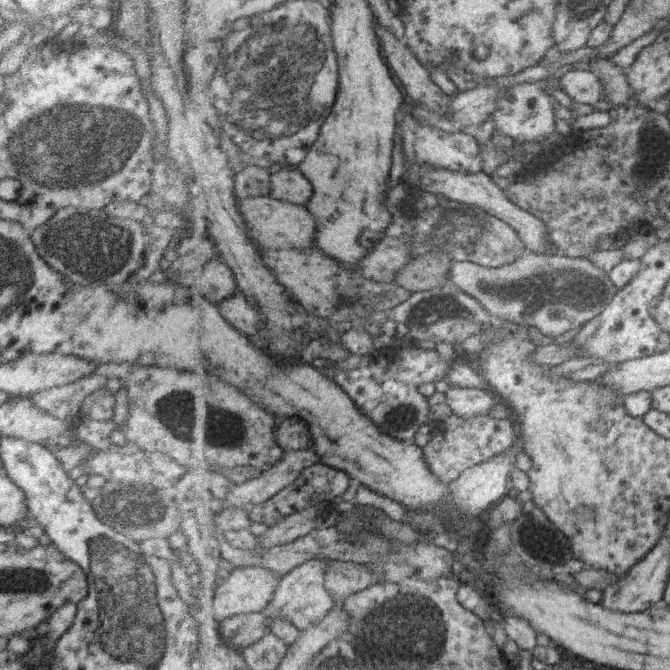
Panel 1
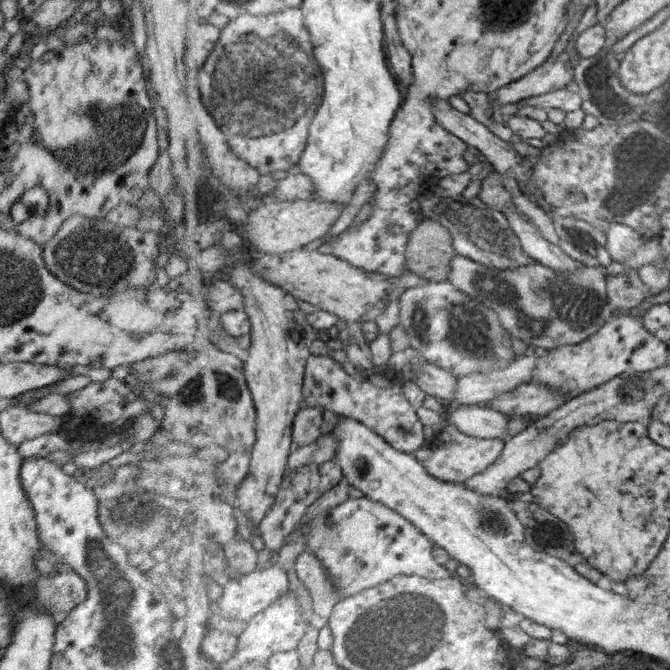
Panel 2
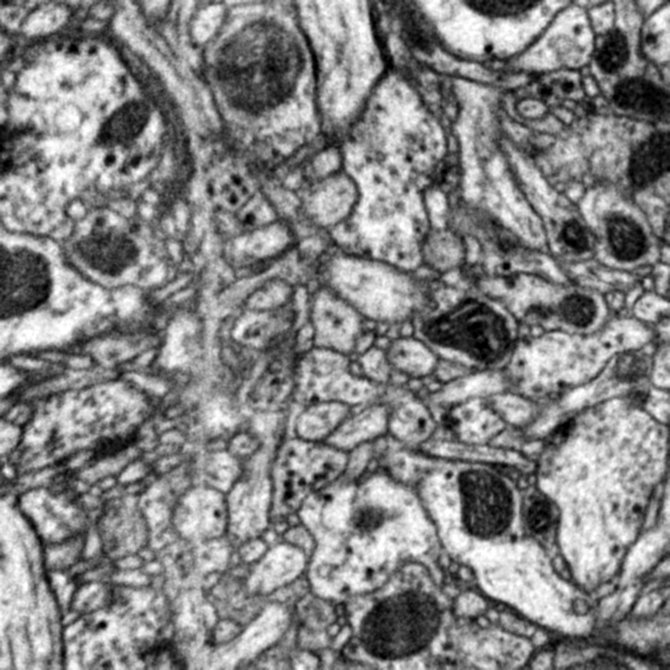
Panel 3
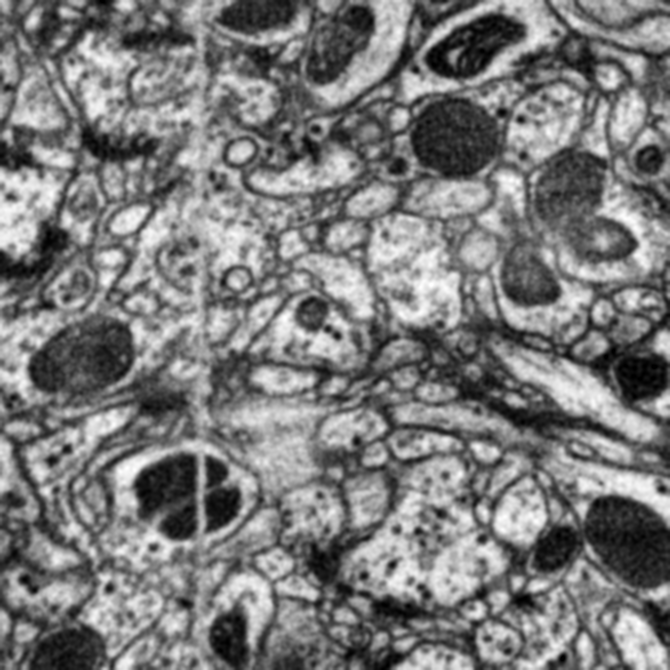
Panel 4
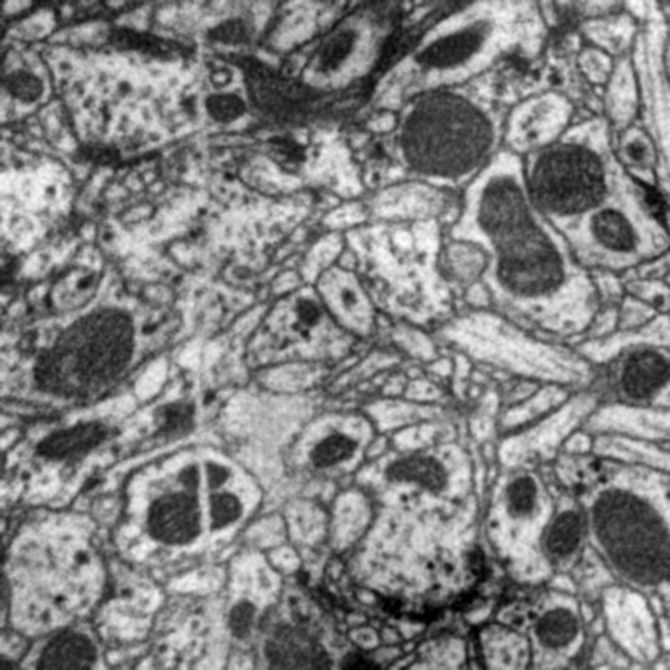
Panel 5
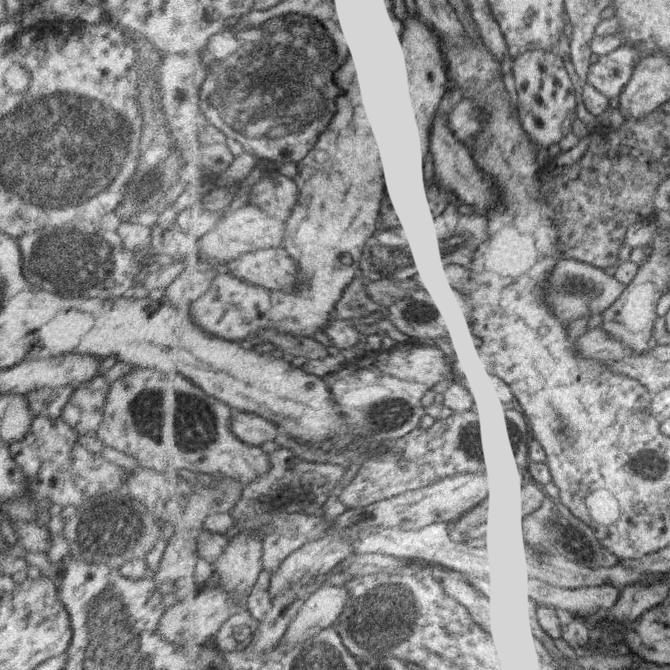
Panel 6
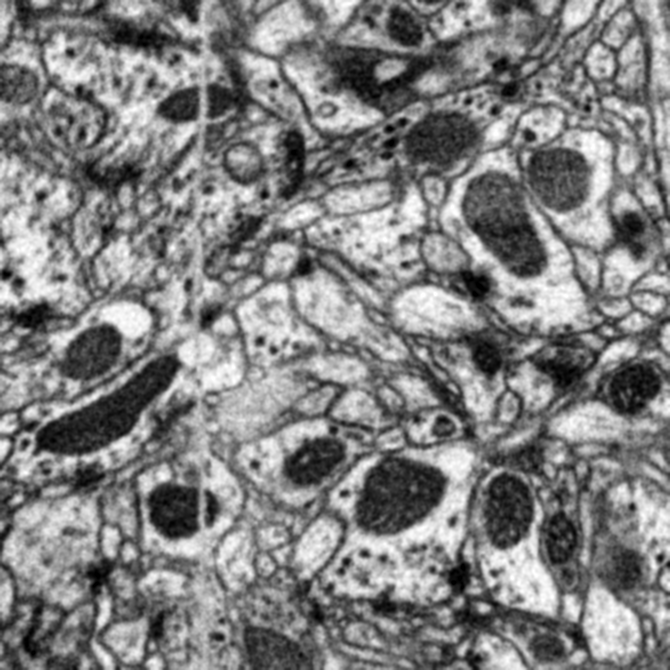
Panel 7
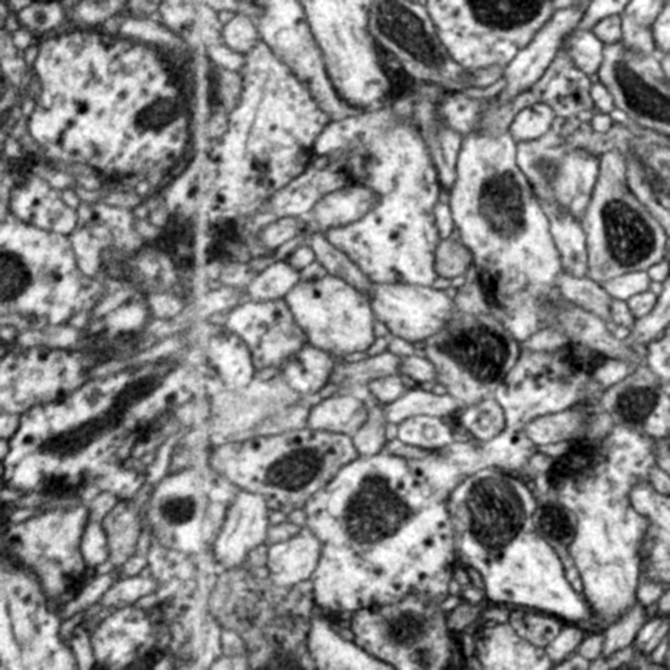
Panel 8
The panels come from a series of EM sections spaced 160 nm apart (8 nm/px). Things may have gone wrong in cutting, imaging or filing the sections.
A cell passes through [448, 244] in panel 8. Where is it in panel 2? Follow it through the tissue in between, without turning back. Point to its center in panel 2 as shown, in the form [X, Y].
[432, 248]

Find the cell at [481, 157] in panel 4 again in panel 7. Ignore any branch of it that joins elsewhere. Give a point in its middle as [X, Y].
[425, 137]

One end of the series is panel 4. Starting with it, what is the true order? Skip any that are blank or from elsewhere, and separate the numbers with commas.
4, 5, 7, 8, 3, 2, 1, 6

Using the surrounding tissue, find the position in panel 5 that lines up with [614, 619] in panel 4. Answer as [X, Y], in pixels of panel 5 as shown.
[618, 620]

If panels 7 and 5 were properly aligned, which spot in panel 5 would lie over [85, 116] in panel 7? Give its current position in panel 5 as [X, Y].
[84, 112]

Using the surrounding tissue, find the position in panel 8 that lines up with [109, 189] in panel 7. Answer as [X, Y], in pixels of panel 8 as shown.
[106, 184]

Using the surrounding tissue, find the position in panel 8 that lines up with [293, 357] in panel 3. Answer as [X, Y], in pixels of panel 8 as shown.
[286, 355]

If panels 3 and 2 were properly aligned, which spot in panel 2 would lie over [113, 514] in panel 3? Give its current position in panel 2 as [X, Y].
[117, 510]

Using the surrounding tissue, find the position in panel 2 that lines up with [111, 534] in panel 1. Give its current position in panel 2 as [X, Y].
[107, 542]

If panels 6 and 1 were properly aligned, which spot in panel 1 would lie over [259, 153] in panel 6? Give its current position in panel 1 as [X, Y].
[266, 150]

